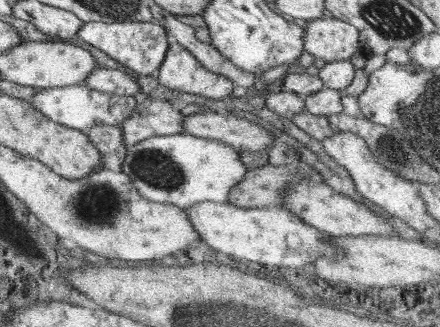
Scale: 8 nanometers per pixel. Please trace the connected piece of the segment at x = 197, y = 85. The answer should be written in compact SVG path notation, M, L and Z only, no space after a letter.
M169 42L158 79L166 90L200 94L216 100L230 97L234 87L230 78L205 69L192 52L175 42Z

